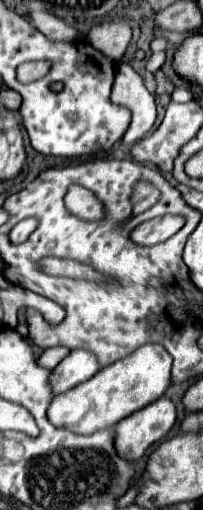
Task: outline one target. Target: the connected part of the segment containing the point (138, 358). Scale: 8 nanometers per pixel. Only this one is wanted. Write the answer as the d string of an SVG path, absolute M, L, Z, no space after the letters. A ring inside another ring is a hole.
M143 344L127 358L99 370L87 382L55 396L47 410L47 418L53 426L65 428L75 434L93 434L97 430L113 428L125 416L145 408L153 400L163 396L163 392L169 388L171 364L173 358L161 344Z

